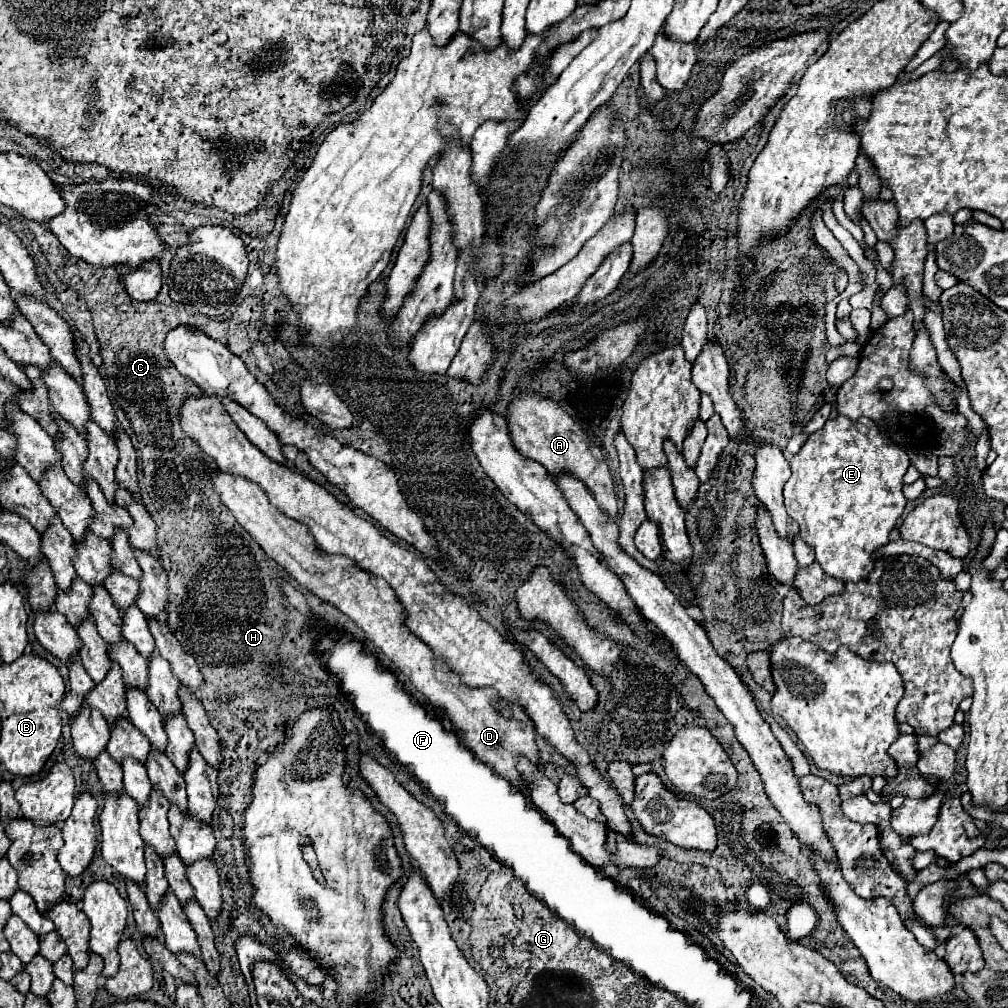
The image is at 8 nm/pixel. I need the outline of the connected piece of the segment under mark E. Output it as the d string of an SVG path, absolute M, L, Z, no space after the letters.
M837 415L835 419L827 419L827 423L825 423L825 427L823 427L821 431L815 431L815 433L811 433L811 435L807 437L805 445L803 445L801 451L789 461L789 465L791 465L791 471L793 471L793 473L791 473L789 481L785 483L785 489L783 489L785 507L787 507L789 517L793 517L793 519L799 523L803 539L813 547L817 563L825 569L825 573L829 573L831 577L841 579L841 581L857 581L857 579L865 577L865 575L873 569L873 551L875 551L877 547L889 543L889 533L891 533L891 529L895 527L895 523L897 523L897 519L901 517L901 513L903 513L903 509L905 509L905 503L907 503L907 499L903 497L903 491L901 491L901 489L903 489L903 475L905 475L905 471L907 471L907 467L909 467L909 455L905 453L905 449L897 447L897 445L891 441L891 437L889 437L885 431L881 431L881 427L879 427L877 423L873 423L871 419L865 417L865 419L851 421L851 419L845 419L845 417Z

